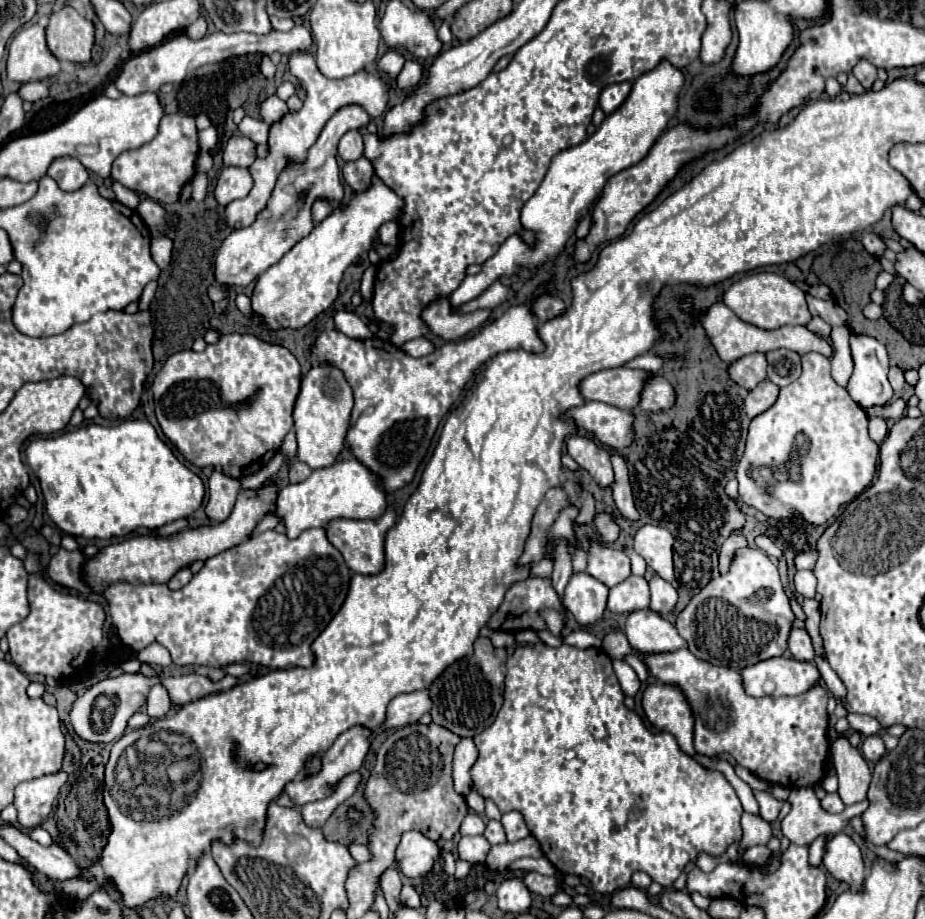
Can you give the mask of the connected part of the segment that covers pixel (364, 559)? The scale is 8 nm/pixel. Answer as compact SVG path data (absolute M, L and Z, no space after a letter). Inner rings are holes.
M388 506L386 512L376 520L336 518L328 524L326 534L328 534L328 540L342 552L342 556L352 572L378 574L384 568L384 538L386 538L386 532L394 526L394 522L396 522L394 506Z

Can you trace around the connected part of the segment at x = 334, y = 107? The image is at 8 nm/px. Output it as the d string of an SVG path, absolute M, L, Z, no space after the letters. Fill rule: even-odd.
M304 50L304 52L296 52L290 56L290 72L302 80L300 84L304 86L306 90L306 102L302 106L302 110L298 112L288 112L280 122L272 124L270 126L270 138L268 138L268 144L270 144L270 154L268 158L264 160L256 160L252 166L250 166L250 174L254 178L254 188L250 190L250 194L242 200L234 200L226 206L226 220L228 224L232 224L234 228L244 228L244 226L250 226L256 218L256 214L266 206L274 186L276 186L276 178L278 174L282 172L282 168L286 166L286 162L292 158L292 160L298 160L302 162L306 158L306 152L308 148L316 142L320 130L324 128L324 124L344 106L350 106L350 104L362 104L362 108L372 116L372 118L378 118L384 114L386 110L386 104L388 104L388 92L392 88L392 82L382 76L382 74L376 74L376 72L368 72L368 70L360 70L356 72L354 76L350 78L342 78L342 80L330 80L326 78L324 74L320 74L318 66L316 66L316 60L314 56Z

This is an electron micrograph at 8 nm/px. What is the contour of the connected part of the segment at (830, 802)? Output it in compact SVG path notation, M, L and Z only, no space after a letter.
M834 792L834 794L828 794L828 796L822 800L822 808L836 814L836 812L842 812L846 806L844 806L844 802L840 800L840 796Z

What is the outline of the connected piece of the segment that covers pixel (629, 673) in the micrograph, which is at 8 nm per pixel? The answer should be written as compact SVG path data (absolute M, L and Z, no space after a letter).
M612 660L614 662L614 672L618 676L618 682L622 686L622 692L626 696L634 696L640 690L640 680L636 676L636 672L632 670L632 666L624 660Z

